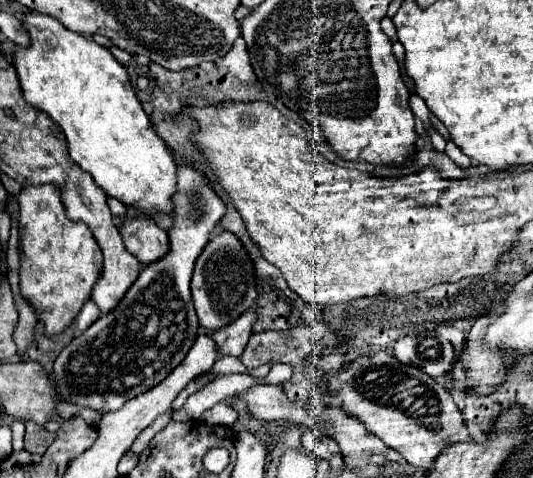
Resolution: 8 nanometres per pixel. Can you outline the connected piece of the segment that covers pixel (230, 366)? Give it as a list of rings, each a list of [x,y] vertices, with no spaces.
[[[221,357],[221,361],[217,361],[209,371],[207,377],[209,379],[217,379],[221,375],[229,375],[229,373],[245,373],[245,365],[237,359],[237,357]]]

